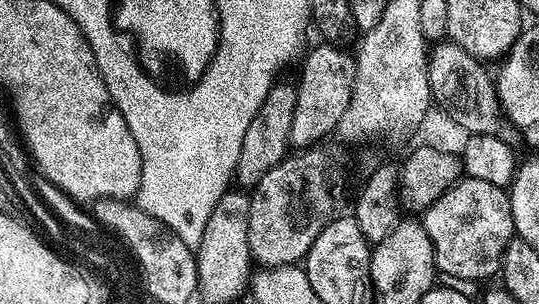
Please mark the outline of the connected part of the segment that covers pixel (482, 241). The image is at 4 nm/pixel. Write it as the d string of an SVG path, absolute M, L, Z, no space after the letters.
M464 175L433 206L421 213L433 244L435 267L455 280L487 280L500 271L505 246L515 236L510 195L493 182Z

